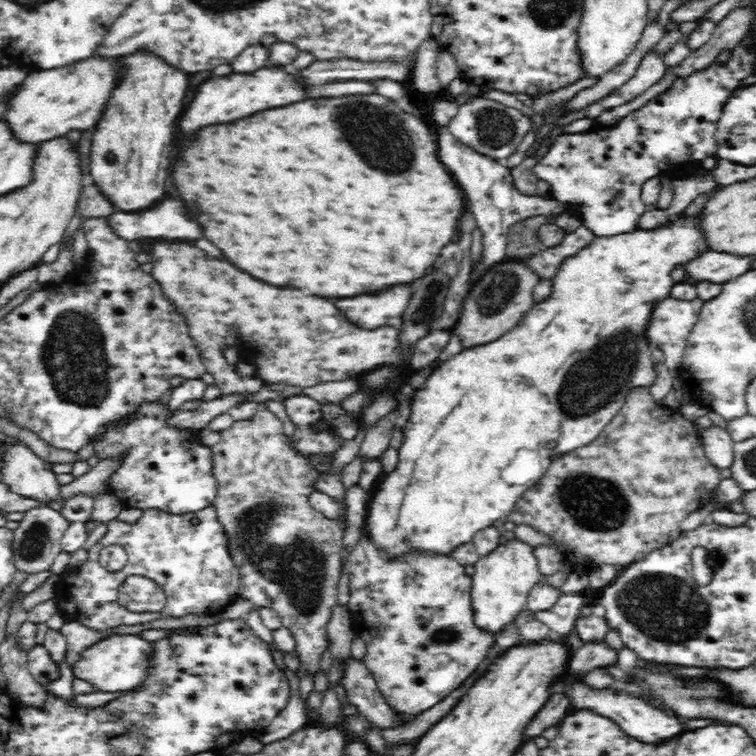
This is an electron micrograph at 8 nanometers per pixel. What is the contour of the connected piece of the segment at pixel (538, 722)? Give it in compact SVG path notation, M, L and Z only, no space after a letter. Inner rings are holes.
M548 696L548 700L544 702L544 706L536 712L536 716L526 724L526 728L522 730L522 738L525 741L536 740L538 736L544 734L546 728L556 727L561 720L571 712L568 702L560 696Z

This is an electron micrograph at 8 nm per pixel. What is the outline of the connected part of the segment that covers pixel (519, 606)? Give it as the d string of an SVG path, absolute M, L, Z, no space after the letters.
M518 541L501 545L494 552L481 556L474 564L474 574L471 578L471 624L481 632L502 632L506 626L516 623L519 615L526 610L528 596L543 578L538 571L537 561L532 553L532 547Z

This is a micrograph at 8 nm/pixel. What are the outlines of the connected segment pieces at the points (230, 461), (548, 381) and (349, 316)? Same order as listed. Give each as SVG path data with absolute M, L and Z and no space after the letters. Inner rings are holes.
M264 407L254 418L234 421L233 424L233 428L228 427L220 432L220 441L211 447L214 451L213 471L218 482L214 504L218 519L228 531L232 557L242 569L244 588L240 596L254 601L258 607L273 608L282 616L283 626L292 629L296 639L296 678L300 682L306 678L316 678L320 676L322 656L329 644L326 626L338 605L344 530L335 518L326 518L308 503L308 497L316 489L322 473L306 455L292 449L280 416Z
M671 218L669 223L662 227L646 232L646 229L638 229L638 234L626 234L626 236L616 236L616 238L598 238L592 242L588 248L584 248L578 256L568 258L560 272L554 276L554 296L550 296L546 302L540 302L522 318L522 322L500 336L494 342L488 344L478 344L462 350L456 356L450 356L448 360L440 361L434 366L432 374L424 380L420 388L416 388L414 396L411 396L410 414L405 421L400 422L402 431L402 443L398 450L398 462L392 472L380 480L380 484L373 488L372 496L366 506L366 515L363 523L363 534L370 545L379 554L384 554L387 560L402 560L414 554L434 554L435 556L449 556L462 546L473 543L474 538L481 530L486 530L494 526L496 520L506 518L514 512L516 502L520 496L538 484L544 474L548 472L552 460L558 456L573 453L585 444L592 442L602 429L616 416L620 407L626 400L626 393L634 386L649 386L654 380L657 368L657 356L655 351L647 346L643 340L643 328L647 326L647 318L653 306L663 298L669 296L670 289L674 286L670 280L670 268L674 264L686 262L686 258L692 258L696 254L696 244L699 232L694 230L694 220L681 220L681 218Z
M408 288L390 290L378 298L348 298L332 300L344 320L360 330L376 330L388 326L392 318L400 318L408 308Z

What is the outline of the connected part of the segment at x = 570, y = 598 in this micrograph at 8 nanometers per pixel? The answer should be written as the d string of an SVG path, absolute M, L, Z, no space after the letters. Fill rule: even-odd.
M582 594L560 595L548 610L532 613L529 620L538 624L548 625L556 636L565 638L571 633L573 625L580 618L582 606L586 606Z

